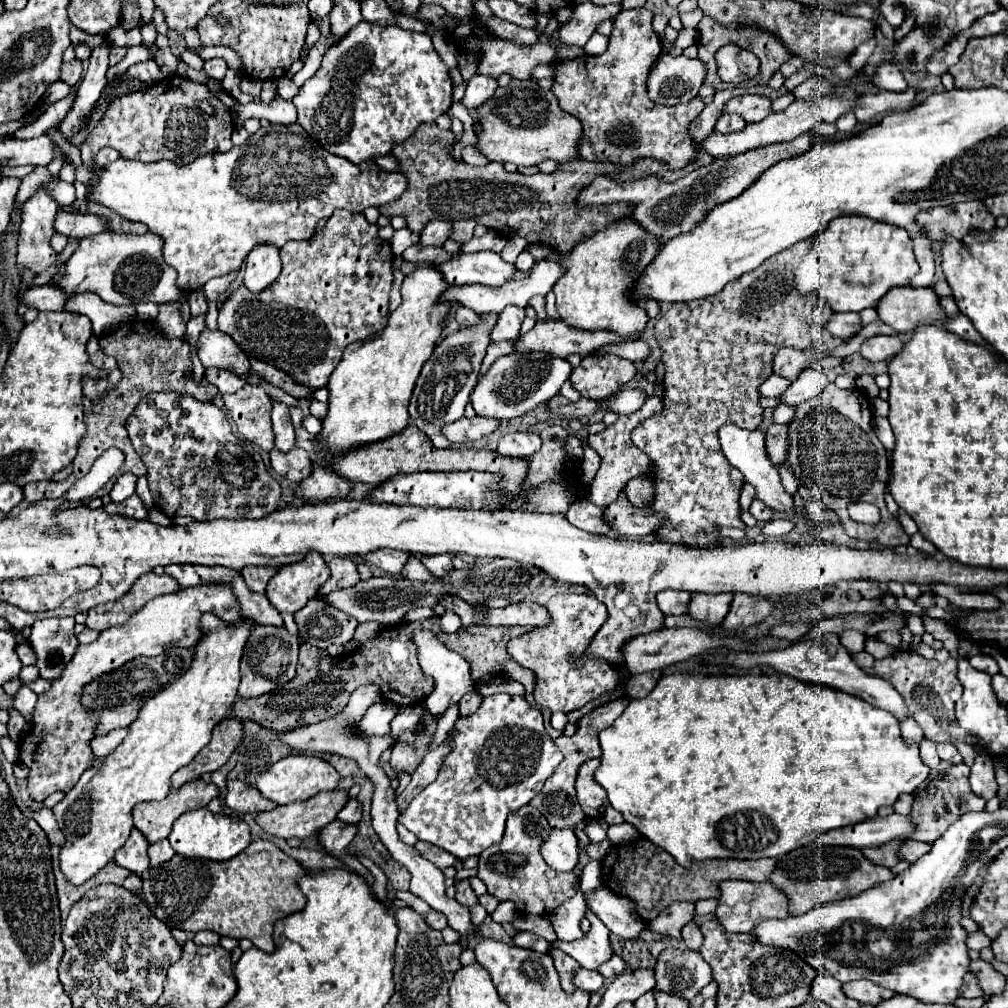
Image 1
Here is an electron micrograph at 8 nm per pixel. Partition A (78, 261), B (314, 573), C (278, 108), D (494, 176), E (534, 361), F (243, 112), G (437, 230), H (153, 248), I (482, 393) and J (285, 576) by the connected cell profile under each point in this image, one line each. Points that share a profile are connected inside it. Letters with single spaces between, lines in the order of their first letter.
A H
B J
C F
D
E I
G

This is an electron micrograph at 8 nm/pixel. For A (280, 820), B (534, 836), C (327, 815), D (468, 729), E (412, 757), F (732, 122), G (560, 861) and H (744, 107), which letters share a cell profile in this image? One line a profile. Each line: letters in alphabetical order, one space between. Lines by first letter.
A C
B
D
E
F
G
H

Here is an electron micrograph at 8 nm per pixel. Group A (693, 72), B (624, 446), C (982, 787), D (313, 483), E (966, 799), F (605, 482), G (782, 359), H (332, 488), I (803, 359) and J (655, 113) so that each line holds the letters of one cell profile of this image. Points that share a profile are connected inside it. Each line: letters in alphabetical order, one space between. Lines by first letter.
A
B F
C
D H
E
G I
J

